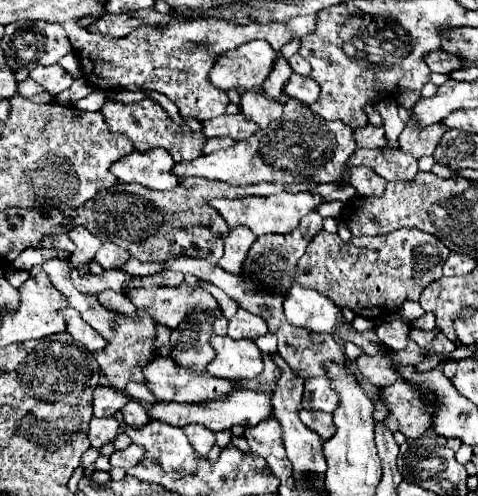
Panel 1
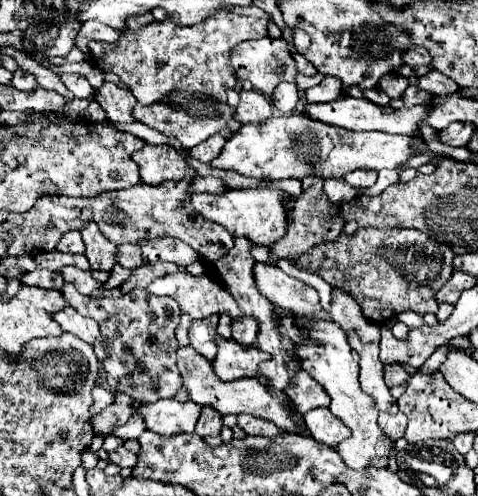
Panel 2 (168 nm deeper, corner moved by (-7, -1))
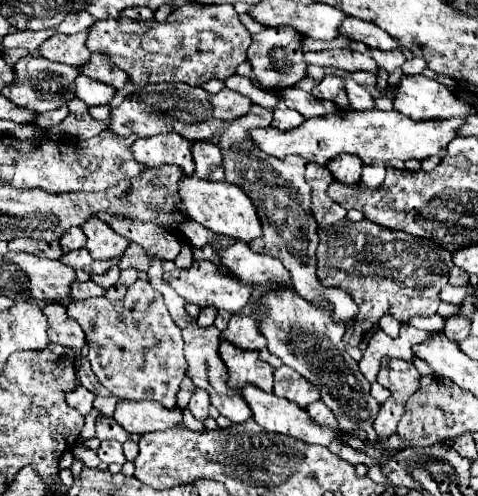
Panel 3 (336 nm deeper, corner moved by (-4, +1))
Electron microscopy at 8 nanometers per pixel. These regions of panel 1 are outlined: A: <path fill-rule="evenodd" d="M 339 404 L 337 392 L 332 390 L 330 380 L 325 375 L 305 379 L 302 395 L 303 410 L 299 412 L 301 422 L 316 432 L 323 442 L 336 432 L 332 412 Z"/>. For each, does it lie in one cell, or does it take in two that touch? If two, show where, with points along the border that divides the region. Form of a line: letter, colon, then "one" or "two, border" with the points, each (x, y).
A: two, border (303, 409), (316, 409), (330, 413)

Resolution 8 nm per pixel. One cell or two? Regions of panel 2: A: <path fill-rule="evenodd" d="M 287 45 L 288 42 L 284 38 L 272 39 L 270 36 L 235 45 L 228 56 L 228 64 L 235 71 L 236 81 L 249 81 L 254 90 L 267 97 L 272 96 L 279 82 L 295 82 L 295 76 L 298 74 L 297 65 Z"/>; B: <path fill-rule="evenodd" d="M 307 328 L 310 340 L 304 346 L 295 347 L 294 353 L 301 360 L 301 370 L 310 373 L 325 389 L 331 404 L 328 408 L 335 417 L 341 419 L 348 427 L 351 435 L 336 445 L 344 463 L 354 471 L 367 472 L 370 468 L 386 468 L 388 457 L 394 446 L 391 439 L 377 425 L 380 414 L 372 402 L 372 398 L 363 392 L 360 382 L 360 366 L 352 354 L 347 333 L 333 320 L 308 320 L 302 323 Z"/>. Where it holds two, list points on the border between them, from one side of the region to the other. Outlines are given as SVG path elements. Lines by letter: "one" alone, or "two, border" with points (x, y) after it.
A: one
B: one

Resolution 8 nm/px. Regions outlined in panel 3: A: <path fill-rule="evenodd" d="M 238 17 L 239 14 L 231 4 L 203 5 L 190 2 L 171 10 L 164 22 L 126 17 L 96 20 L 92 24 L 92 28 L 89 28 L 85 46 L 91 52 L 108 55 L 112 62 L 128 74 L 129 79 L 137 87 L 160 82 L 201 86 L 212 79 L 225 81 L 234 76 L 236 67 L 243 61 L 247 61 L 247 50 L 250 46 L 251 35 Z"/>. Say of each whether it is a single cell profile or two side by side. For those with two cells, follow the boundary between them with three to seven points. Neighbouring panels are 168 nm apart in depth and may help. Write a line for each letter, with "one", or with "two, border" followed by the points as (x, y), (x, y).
A: one

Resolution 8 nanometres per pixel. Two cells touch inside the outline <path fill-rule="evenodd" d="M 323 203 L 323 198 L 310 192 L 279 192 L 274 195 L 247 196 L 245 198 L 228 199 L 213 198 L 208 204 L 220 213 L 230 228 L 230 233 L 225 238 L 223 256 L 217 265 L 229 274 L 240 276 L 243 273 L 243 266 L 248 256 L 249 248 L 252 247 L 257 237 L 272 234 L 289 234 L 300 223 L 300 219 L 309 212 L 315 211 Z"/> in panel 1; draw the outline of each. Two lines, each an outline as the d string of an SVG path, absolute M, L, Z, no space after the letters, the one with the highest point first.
M279 192L274 195L247 196L245 198L228 199L213 198L208 204L220 213L230 229L238 227L249 228L256 237L272 234L289 234L300 223L300 219L309 212L315 211L323 203L323 198L310 192Z
M246 227L230 229L230 233L225 238L223 256L217 265L229 274L240 276L243 273L243 266L248 256L249 248L257 239L252 231Z

